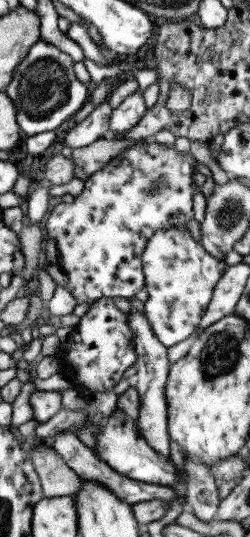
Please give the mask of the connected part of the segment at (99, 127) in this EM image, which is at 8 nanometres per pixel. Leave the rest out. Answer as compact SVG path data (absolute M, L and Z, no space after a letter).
M109 102L98 105L82 122L71 122L72 127L66 134L64 145L76 150L106 138L110 130L110 118L113 108Z

